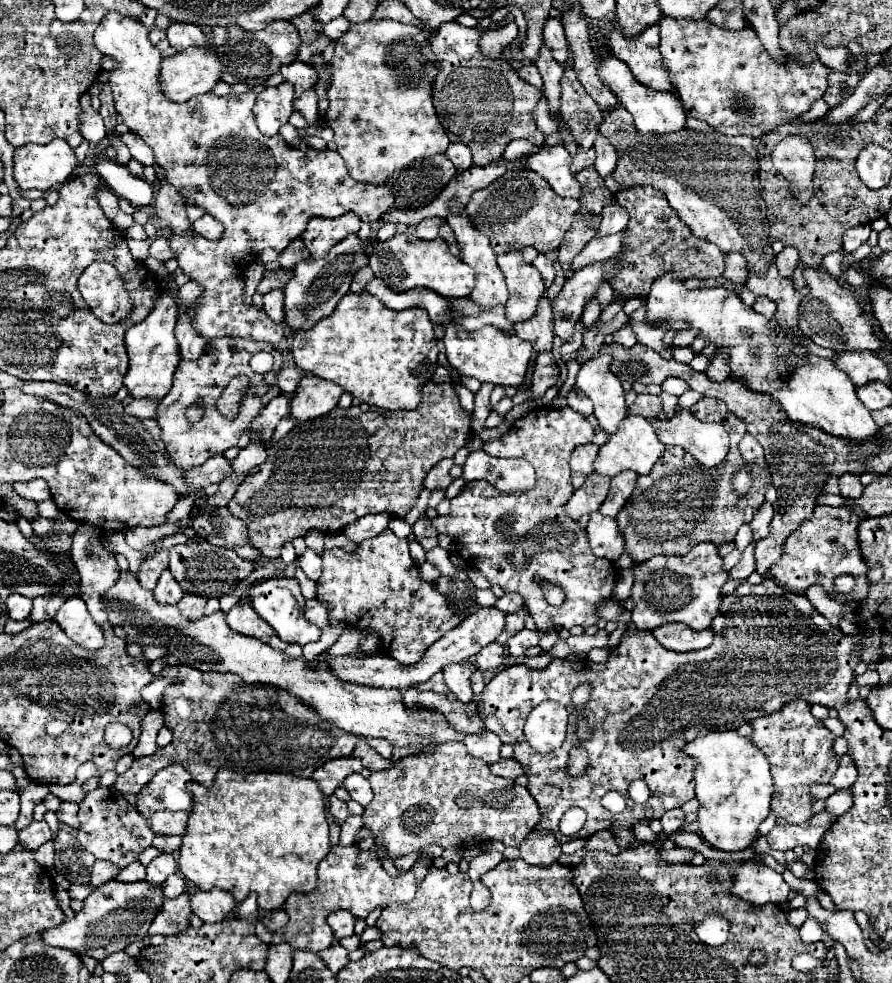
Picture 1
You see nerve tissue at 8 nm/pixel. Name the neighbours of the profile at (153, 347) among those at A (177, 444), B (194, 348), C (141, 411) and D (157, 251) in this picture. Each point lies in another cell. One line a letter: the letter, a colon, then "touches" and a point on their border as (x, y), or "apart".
A: touches (172, 381)
B: touches (176, 338)
C: touches (148, 398)
D: apart

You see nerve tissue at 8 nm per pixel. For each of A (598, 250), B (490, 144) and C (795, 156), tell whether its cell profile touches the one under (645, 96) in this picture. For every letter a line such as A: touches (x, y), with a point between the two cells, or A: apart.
A: apart
B: apart
C: apart

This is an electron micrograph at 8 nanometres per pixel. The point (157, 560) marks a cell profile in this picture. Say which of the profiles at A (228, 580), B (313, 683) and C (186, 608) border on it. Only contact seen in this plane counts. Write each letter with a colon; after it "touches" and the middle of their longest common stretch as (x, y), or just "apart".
A: touches (169, 558)
B: touches (142, 585)
C: apart

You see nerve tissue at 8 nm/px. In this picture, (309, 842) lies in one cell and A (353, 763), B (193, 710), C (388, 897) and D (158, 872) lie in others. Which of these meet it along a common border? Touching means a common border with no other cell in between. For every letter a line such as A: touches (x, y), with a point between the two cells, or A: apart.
A: touches (318, 786)
B: touches (248, 772)
C: touches (315, 884)
D: touches (177, 863)

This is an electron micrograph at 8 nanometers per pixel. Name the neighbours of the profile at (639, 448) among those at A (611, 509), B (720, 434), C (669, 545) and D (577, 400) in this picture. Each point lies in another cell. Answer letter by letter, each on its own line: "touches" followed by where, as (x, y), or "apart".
A: touches (625, 470)
B: touches (658, 436)
C: touches (655, 464)
D: apart

